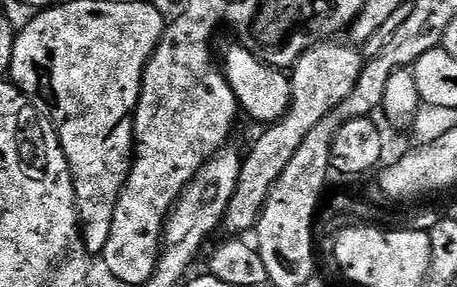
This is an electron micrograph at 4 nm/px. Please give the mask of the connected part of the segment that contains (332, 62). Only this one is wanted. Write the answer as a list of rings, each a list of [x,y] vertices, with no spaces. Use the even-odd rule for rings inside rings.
[[[339,41],[320,42],[318,46],[311,47],[296,60],[289,74],[290,108],[278,122],[272,122],[264,129],[267,131],[252,144],[251,151],[243,158],[241,176],[237,180],[233,200],[229,200],[229,208],[223,218],[223,226],[231,229],[232,235],[242,235],[244,233],[242,230],[254,231],[259,215],[263,212],[263,206],[267,203],[269,192],[275,187],[281,172],[285,172],[289,160],[293,160],[293,152],[297,152],[297,148],[301,148],[301,144],[313,132],[313,128],[317,128],[321,120],[334,114],[349,96],[349,92],[353,92],[363,71],[365,58],[354,45]],[[354,49],[358,50],[360,55]]]

